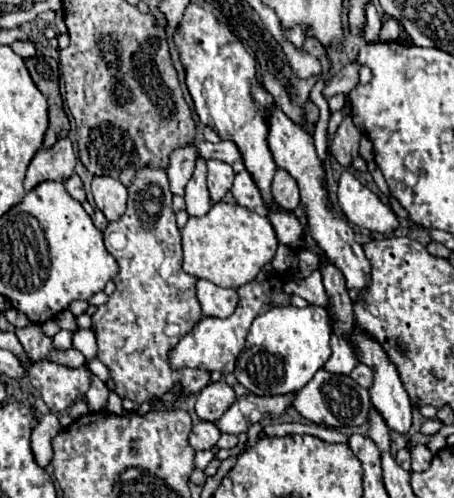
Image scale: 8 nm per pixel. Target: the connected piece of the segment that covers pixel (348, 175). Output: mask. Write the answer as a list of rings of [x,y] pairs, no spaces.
[[[344,170],[338,180],[338,204],[346,218],[372,232],[392,234],[398,228],[394,210],[380,200],[370,188],[366,188],[350,170]]]

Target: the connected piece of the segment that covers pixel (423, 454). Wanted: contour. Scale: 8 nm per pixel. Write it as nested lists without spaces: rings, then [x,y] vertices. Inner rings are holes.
[[[410,444],[410,460],[412,460],[412,472],[422,472],[428,470],[432,452],[424,444]]]

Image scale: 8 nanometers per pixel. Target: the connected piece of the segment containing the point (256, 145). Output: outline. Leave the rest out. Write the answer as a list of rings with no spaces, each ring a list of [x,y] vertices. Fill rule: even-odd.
[[[190,4],[186,8],[174,40],[186,68],[186,86],[194,100],[198,118],[202,124],[220,134],[222,140],[232,140],[238,144],[246,170],[254,176],[266,204],[274,206],[270,182],[276,172],[276,164],[266,144],[268,124],[264,112],[264,106],[272,104],[274,98],[256,80],[254,58],[246,52],[242,42],[200,4]]]

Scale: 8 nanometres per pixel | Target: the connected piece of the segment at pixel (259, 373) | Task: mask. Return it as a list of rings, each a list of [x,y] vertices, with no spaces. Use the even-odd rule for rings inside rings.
[[[320,306],[272,308],[254,318],[248,332],[246,348],[236,360],[234,374],[248,392],[258,396],[298,392],[312,380],[316,370],[320,370],[328,360],[330,334],[332,326],[326,308]]]

